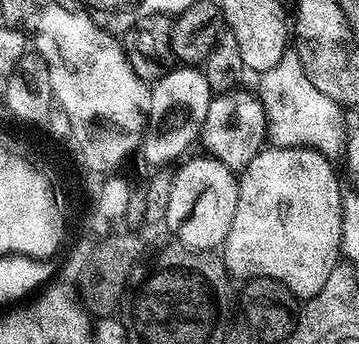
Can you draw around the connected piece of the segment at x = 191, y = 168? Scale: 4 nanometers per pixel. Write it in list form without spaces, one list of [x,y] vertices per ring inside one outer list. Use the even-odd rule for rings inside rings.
[[[211,155],[203,156],[189,156],[183,162],[185,165],[175,170],[170,187],[170,207],[166,207],[166,228],[188,249],[216,251],[223,246],[226,235],[230,235],[234,213],[238,211],[240,182],[226,163]]]

